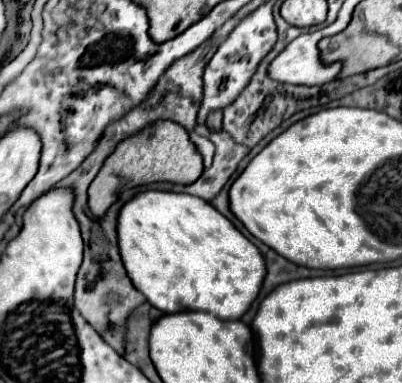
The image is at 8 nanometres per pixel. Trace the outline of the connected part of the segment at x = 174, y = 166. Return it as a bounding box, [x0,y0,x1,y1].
[88,123,202,219]

